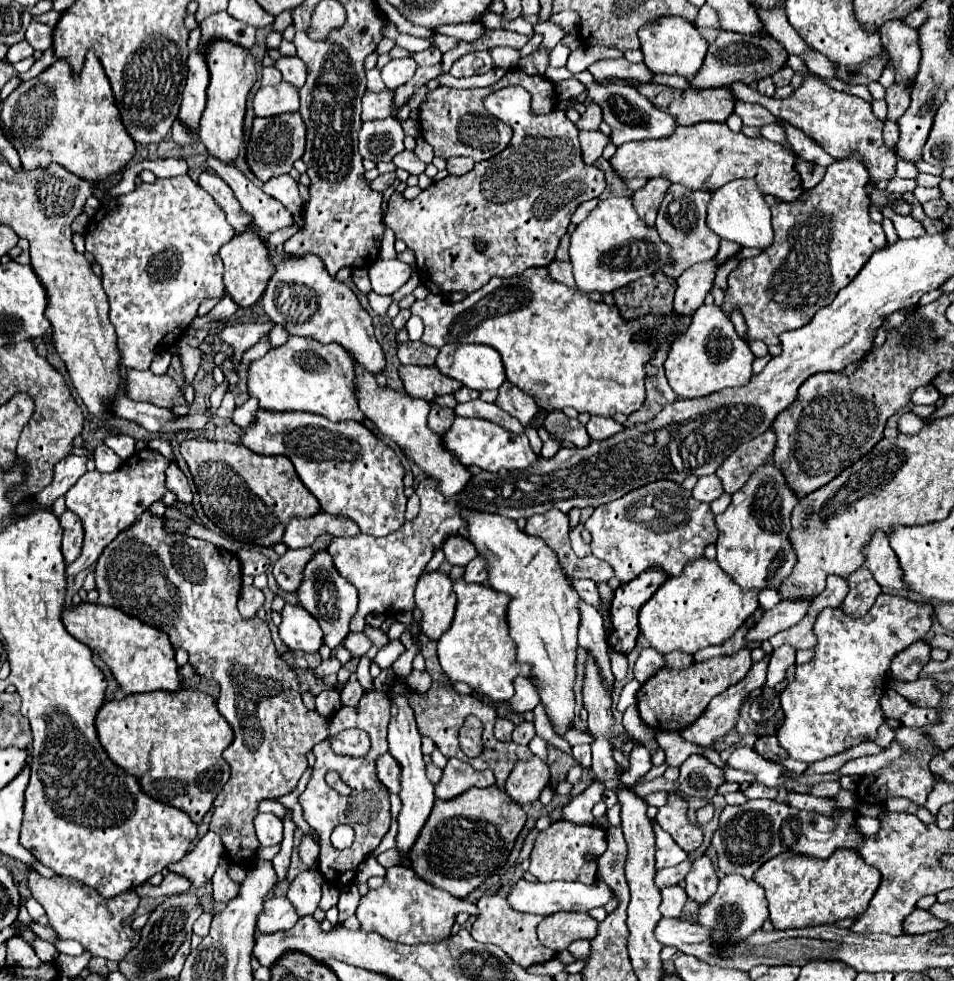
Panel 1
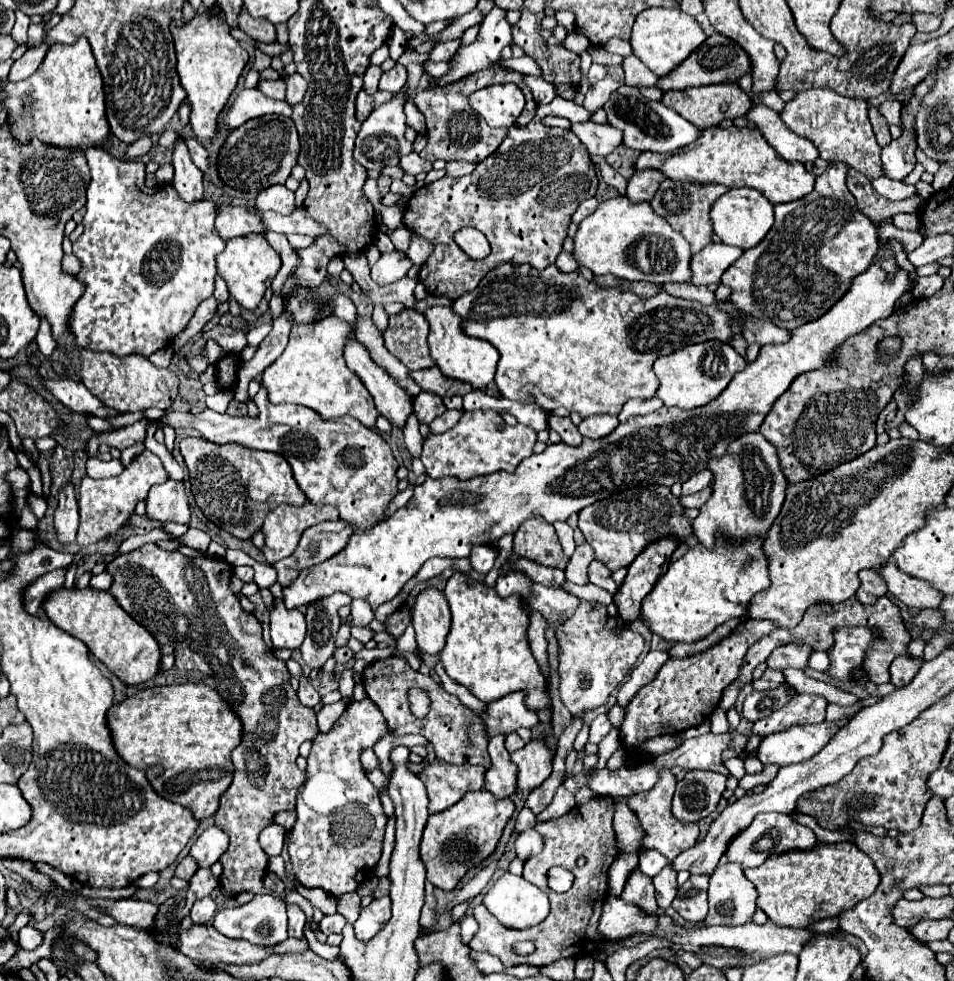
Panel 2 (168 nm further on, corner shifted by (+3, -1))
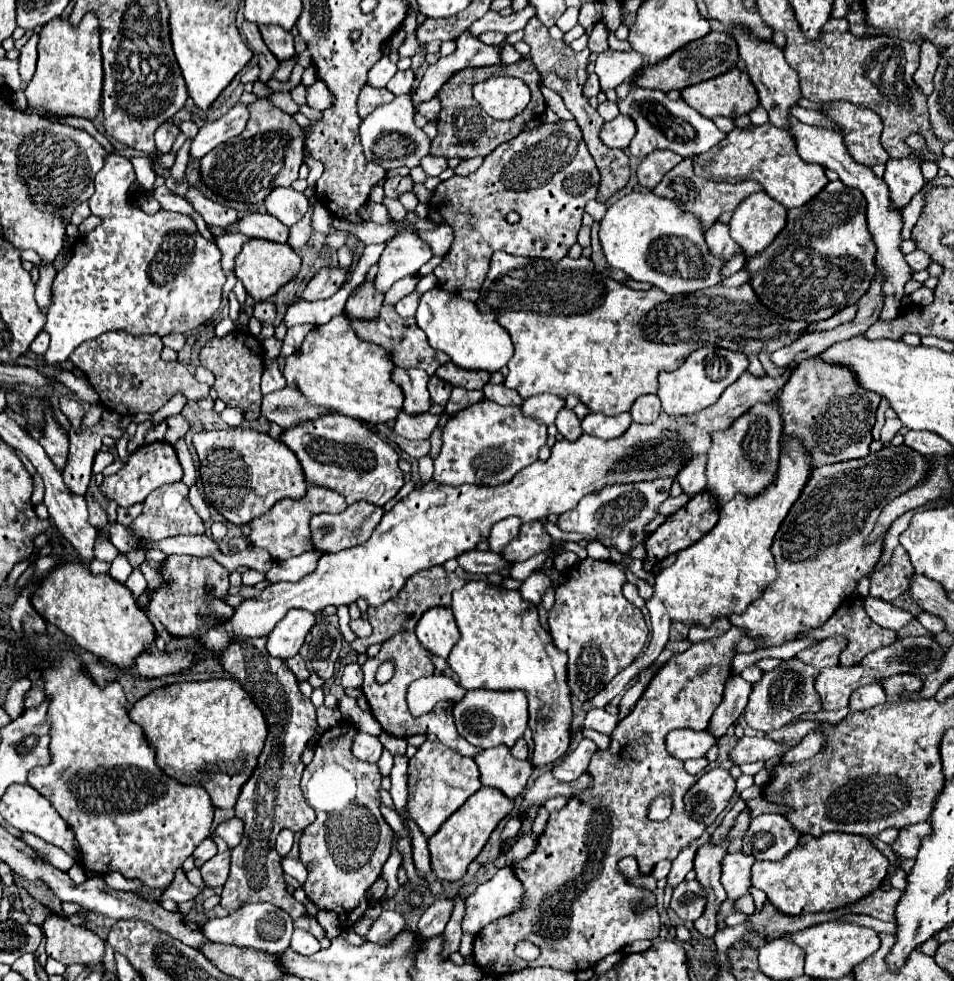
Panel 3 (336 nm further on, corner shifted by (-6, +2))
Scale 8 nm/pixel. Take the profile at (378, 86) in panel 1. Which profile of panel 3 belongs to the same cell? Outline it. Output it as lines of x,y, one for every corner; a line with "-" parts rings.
383,56
383,60
379,60
379,64
375,64
375,68
371,68
367,82
373,88
385,88
387,82
395,76
395,72
397,72
397,66
387,56

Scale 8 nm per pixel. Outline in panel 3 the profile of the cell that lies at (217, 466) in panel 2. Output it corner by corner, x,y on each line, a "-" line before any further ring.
241,428
215,430
215,432
203,430
193,436
193,446
201,462
199,472
207,500
215,506
215,510
219,510
219,514
223,514
235,526
249,524
253,518
263,516
283,498
303,498
307,492
307,482
297,456
279,440
273,440
269,434
261,434
257,430
241,430

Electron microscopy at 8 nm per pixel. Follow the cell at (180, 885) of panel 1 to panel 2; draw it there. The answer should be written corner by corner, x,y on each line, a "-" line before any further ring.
188,855
188,857
184,857
184,859
178,863
178,867
176,867
176,877
190,881
190,877
196,873
196,869
198,869
198,863
194,863
194,859

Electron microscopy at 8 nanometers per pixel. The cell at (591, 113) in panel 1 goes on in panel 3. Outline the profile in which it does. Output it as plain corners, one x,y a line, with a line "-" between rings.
601,52
595,60
595,74
599,76
601,90
617,88
621,82
629,80
635,70
643,66
643,56
639,52

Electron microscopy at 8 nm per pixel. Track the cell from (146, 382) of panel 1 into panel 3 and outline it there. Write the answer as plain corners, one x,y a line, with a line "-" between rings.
107,332
99,340
87,340
69,356
81,368
87,380
101,396
101,404
117,414
133,416
139,412
157,412
171,396
183,394
187,400
201,400
209,396
209,386
197,382
181,362
165,362
161,358
163,342
159,336
131,336
127,332

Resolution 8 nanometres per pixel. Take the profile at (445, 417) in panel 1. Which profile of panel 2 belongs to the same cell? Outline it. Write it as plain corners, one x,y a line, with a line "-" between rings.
420,393
414,397
414,413
420,421
424,423
432,423
436,417
440,417
446,411
442,397
434,395
434,393

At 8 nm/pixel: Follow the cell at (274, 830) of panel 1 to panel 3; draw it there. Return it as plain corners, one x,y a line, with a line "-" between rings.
281,830
277,836
277,852
279,856
287,856
293,846
293,832
291,830

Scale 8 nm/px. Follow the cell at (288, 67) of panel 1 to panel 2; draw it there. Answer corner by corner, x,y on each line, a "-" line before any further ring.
294,73
286,79
286,99
290,105
296,105
304,99
304,93
306,93
306,81
302,79
302,75

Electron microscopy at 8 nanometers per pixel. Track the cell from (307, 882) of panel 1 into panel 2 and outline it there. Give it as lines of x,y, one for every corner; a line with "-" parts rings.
298,905
288,907
288,935
294,939
304,939
304,923
306,915

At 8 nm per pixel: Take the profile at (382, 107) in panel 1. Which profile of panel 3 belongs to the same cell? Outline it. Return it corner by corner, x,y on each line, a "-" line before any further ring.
365,84
361,88
361,94
359,94
359,116
361,118
367,118
379,104
383,104
387,98
385,98
385,90
377,90
377,88
371,88
369,84

